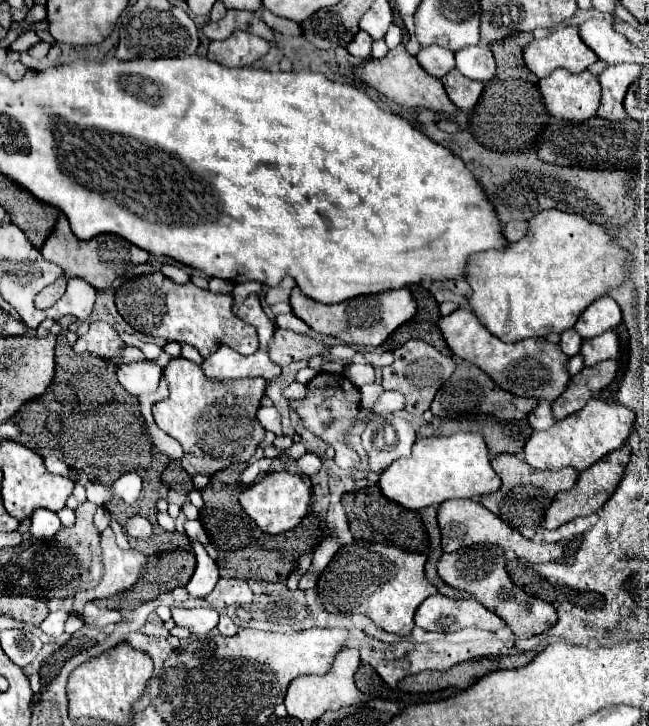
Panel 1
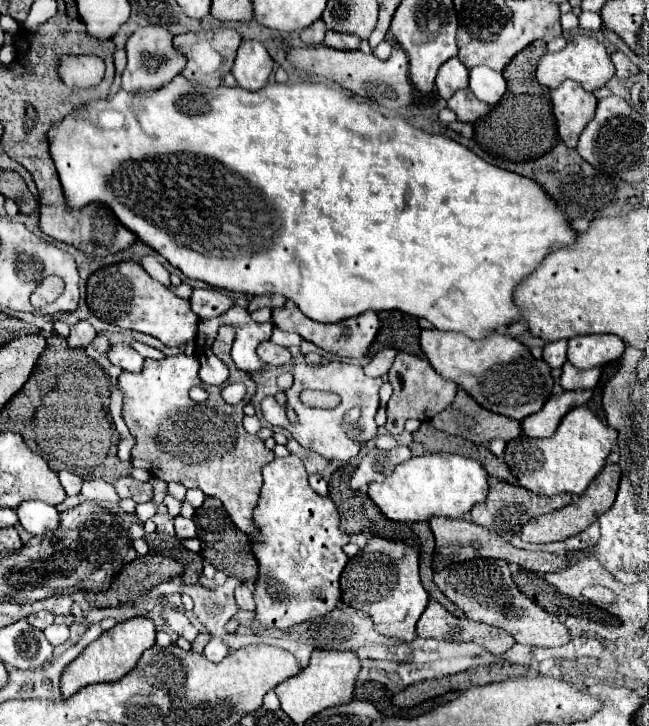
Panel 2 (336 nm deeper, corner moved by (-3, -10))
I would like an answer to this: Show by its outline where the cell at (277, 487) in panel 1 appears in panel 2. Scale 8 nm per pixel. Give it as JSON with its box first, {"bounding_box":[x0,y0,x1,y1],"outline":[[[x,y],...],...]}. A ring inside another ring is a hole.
{"bounding_box":[250,456,350,630],"outline":[[[298,456],[274,458],[264,466],[262,474],[264,486],[254,512],[260,542],[250,542],[260,572],[254,584],[254,614],[266,628],[288,630],[336,608],[340,600],[340,574],[348,562],[342,546],[350,538],[340,530],[340,516],[330,496],[320,496],[310,488],[308,474]]]}

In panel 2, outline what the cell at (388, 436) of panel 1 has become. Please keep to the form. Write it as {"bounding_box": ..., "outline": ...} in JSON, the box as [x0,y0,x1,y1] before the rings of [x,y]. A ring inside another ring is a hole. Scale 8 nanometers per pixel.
{"bounding_box":[350,446,412,490],"outline":[[[396,446],[394,450],[388,450],[388,452],[372,448],[362,458],[358,468],[354,470],[354,474],[350,478],[350,488],[360,490],[360,488],[368,486],[374,480],[380,482],[380,480],[384,480],[388,476],[388,472],[392,472],[398,464],[402,464],[402,462],[406,462],[410,458],[412,458],[412,454],[410,454],[408,446]]]}

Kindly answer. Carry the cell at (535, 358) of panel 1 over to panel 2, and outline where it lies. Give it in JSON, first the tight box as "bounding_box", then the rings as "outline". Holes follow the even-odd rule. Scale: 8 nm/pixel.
{"bounding_box":[420,328,554,420],"outline":[[[432,328],[422,330],[420,348],[440,376],[456,382],[482,408],[496,414],[524,420],[538,412],[552,396],[554,378],[550,376],[550,366],[544,360],[536,360],[524,344],[506,334],[492,332],[484,340],[472,340],[460,332],[442,332]]]}

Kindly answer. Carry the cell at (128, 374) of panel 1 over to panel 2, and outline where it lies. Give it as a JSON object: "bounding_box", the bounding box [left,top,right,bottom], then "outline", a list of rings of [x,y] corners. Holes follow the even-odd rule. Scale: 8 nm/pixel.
{"bounding_box":[108,342,144,372],"outline":[[[126,342],[112,344],[108,350],[108,360],[128,372],[140,372],[144,364],[144,358]]]}

